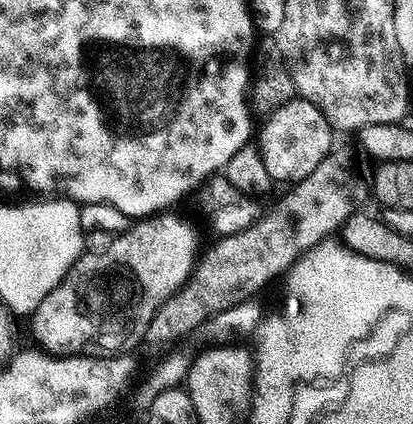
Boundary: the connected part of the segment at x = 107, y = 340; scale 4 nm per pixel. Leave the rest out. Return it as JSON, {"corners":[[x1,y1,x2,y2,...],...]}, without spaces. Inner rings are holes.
{"corners":[[160,212,150,218,138,219,128,225,122,234,114,235,110,247,105,248,104,253,91,255,84,252,80,255,59,286,53,288,30,315,31,330,40,342,36,343,46,353,110,358,126,355,131,352,127,350,146,339,153,316,161,304,165,304,165,300,173,297,187,282,201,250,194,228,181,215,171,213,175,212]]}

